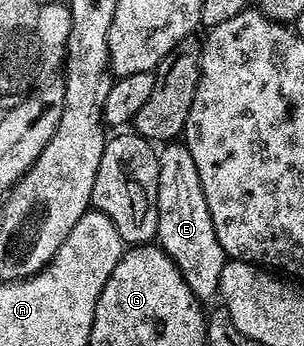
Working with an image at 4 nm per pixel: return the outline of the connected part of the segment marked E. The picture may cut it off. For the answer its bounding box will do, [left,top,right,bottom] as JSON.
[155,140,226,300]

